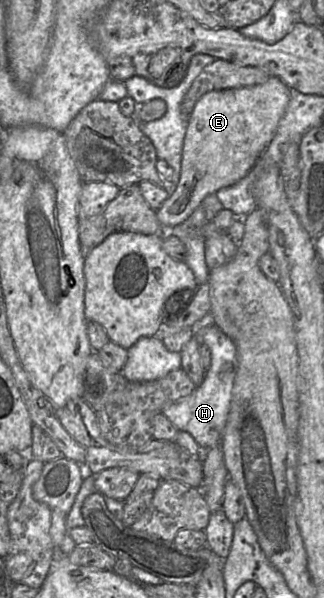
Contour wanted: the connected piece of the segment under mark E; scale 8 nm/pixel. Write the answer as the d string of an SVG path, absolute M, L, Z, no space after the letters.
M270 76L264 83L254 86L210 91L198 99L188 118L179 182L174 193L156 210L164 234L186 221L205 197L237 183L250 172L272 141L289 100L290 88L276 76Z

